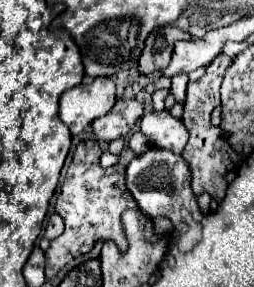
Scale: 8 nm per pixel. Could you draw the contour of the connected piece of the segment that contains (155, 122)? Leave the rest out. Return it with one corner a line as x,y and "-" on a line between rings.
153,110
145,114
139,122
139,130
145,134
151,146
167,148
175,154
183,152
189,138
189,130
185,128
185,124
179,118
173,118
169,110

